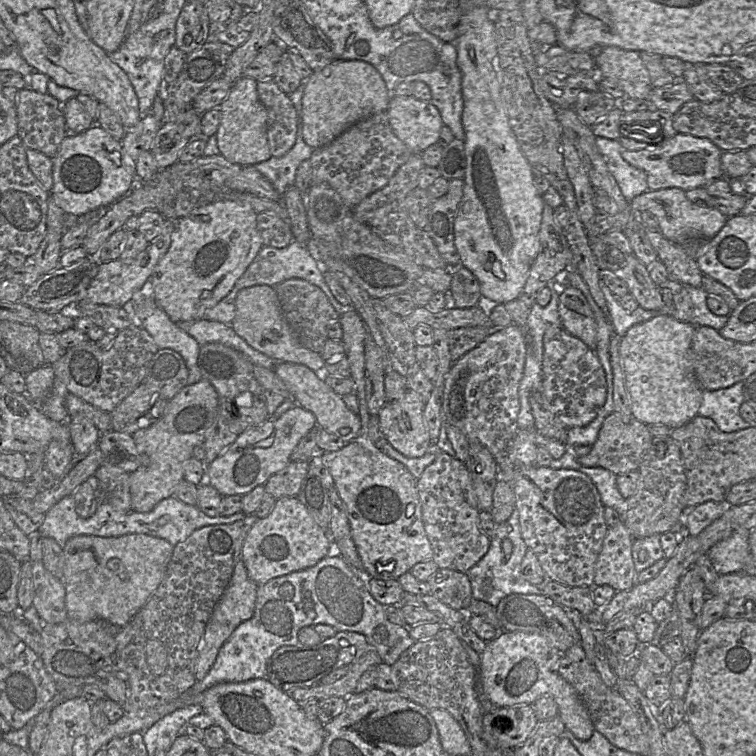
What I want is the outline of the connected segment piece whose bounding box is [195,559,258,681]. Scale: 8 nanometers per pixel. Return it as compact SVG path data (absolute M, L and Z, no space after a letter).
M240 559L235 566L232 578L225 592L215 605L211 617L205 627L203 637L198 645L198 657L195 677L201 681L214 664L219 649L227 641L232 632L244 621L254 615L258 585L253 582L247 573L243 561Z

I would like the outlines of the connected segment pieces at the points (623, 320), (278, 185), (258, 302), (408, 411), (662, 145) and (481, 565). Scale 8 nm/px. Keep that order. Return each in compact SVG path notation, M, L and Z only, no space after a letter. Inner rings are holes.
M602 281L601 291L609 309L609 321L613 326L614 335L619 338L622 338L632 326L661 315L659 311L646 310L640 306L633 312L627 311Z
M302 79L300 86L291 94L291 99L297 111L297 133L294 146L283 156L273 157L257 163L255 168L265 176L282 197L286 190L295 185L296 171L302 161L308 160L314 149L303 139L302 98L307 80Z
M254 285L241 289L236 296L235 317L231 326L249 346L276 362L302 364L320 374L324 371L325 360L320 353L307 349L299 342L284 317L277 293L272 286Z
M407 389L400 399L386 400L377 415L380 429L388 443L407 458L424 456L432 444L424 421L424 404L415 391Z
M677 133L642 150L627 150L622 146L621 155L629 164L646 172L649 190L680 188L684 191L704 187L709 181L724 177L721 166L723 151L707 138Z
M515 510L506 522L496 526L495 532L490 537L490 546L482 559L466 571L472 587L472 596L476 600L487 602L496 607L499 602L510 594L542 595L542 587L536 587L524 579L521 573L521 563L528 550L525 544L519 523L519 512ZM507 539L512 544L510 555L504 555L502 542Z

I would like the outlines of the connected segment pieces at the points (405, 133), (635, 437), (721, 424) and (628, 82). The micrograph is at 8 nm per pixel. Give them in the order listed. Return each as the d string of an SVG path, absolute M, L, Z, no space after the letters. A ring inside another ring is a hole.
M392 94L386 111L393 132L414 153L438 141L444 123L431 102Z
M613 412L602 423L590 452L577 460L585 467L601 467L616 475L623 475L630 471L638 471L651 442L652 436L648 425L635 419L622 419L620 415Z
M743 382L720 390L703 390L702 396L698 415L712 419L722 432L733 433L752 427L739 413L740 406L744 402Z
M607 46L597 51L595 64L598 76L615 81L627 97L648 99L653 86L640 52Z

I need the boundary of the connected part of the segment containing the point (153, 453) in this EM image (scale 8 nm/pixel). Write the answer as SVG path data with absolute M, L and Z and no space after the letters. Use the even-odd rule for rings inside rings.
M202 378L195 384L186 385L169 400L159 420L132 434L139 454L146 454L149 458L147 466L139 467L129 476L132 511L149 512L163 499L174 496L177 485L184 479L184 466L193 457L194 447L198 443L204 442L206 432L217 416L218 405L219 399L215 388L208 380Z

